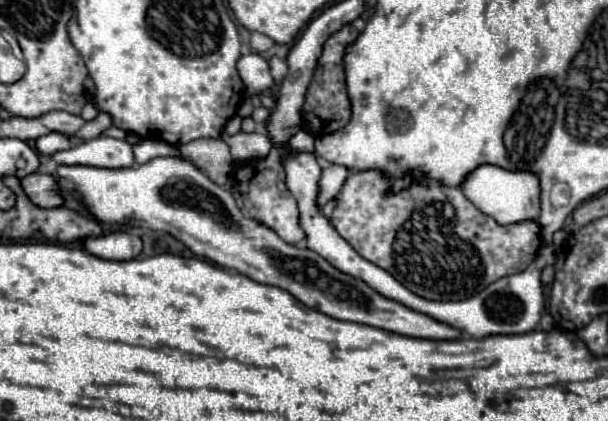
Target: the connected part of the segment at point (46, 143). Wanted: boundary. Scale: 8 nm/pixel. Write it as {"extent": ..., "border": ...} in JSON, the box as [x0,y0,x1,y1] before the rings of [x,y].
{"extent":[36,133,70,155],"border":[[[48,133],[36,141],[36,149],[42,155],[54,155],[58,151],[70,149],[70,141],[62,133]]]}

